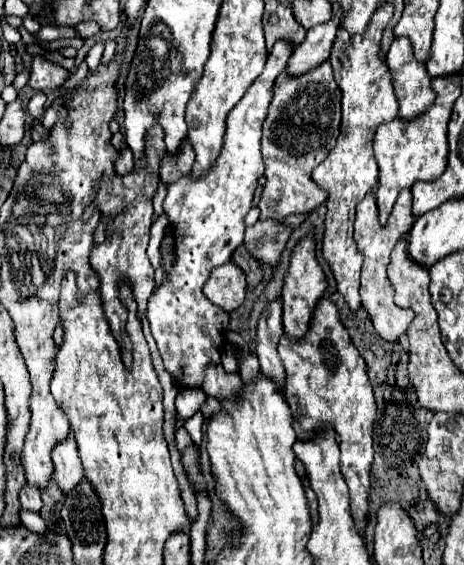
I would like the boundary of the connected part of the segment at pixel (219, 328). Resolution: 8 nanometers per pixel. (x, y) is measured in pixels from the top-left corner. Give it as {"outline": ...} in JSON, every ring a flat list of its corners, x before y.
{"outline":[[278,40,274,44,264,72,252,82,252,86,246,90,242,100,228,114,222,154,216,160,216,164,212,166,210,174,202,180,192,180,190,176,186,176,186,178,168,186,168,196,164,200,164,212,168,214,170,228,174,232,174,264,164,274,164,280,158,286,158,290,150,296,146,316,148,316,148,322,150,322,152,336,158,344,160,354,162,354,164,368,170,372,170,376,176,378,178,386,188,388,188,390,202,388,206,368,222,364,222,346,226,342,226,330,230,326,230,314,224,312,222,308,218,308,216,304,212,304,204,296,202,288,206,284,206,278,210,276,210,270,220,266,220,264,230,262,234,250,244,244,244,230,246,230,244,218,246,218,246,214,252,206,252,196,254,196,254,190,258,186,258,180,264,174,264,162,262,162,262,154,260,154,260,126,262,126,262,118,266,118,266,106,270,104,270,98,272,98,274,80,286,68,290,54,292,54,292,50,284,40]]}

